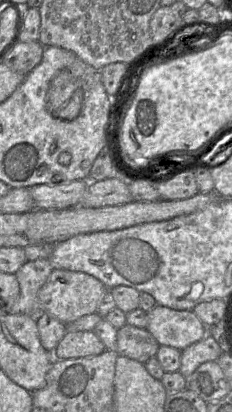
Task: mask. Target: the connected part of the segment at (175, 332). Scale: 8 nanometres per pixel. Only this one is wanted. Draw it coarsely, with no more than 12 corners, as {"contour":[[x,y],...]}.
{"contour":[[157,304],[147,330],[160,346],[182,351],[207,335],[192,310]]}

